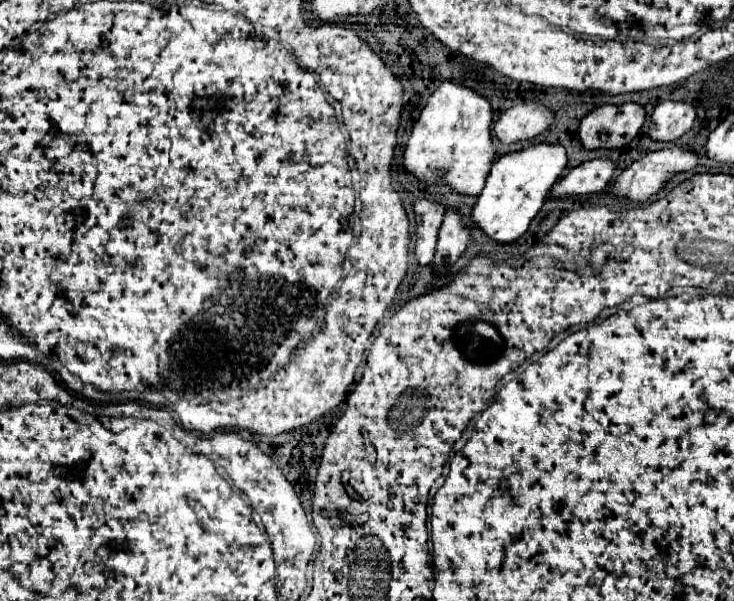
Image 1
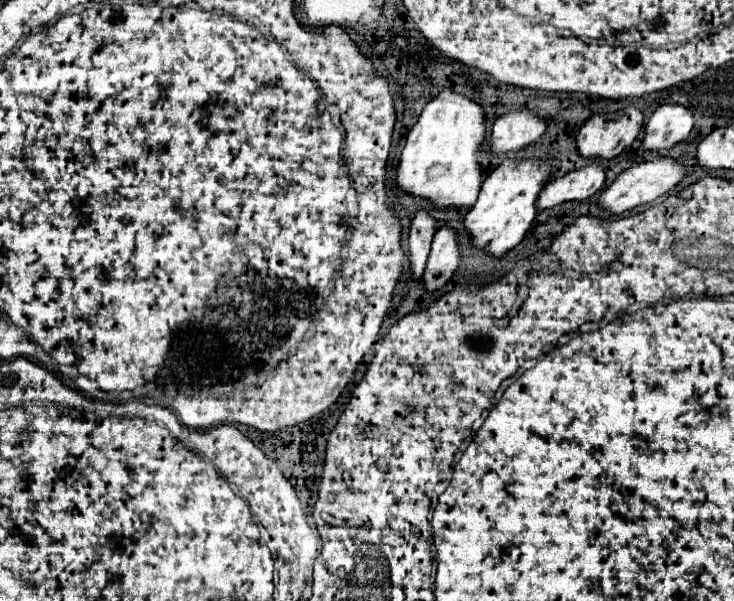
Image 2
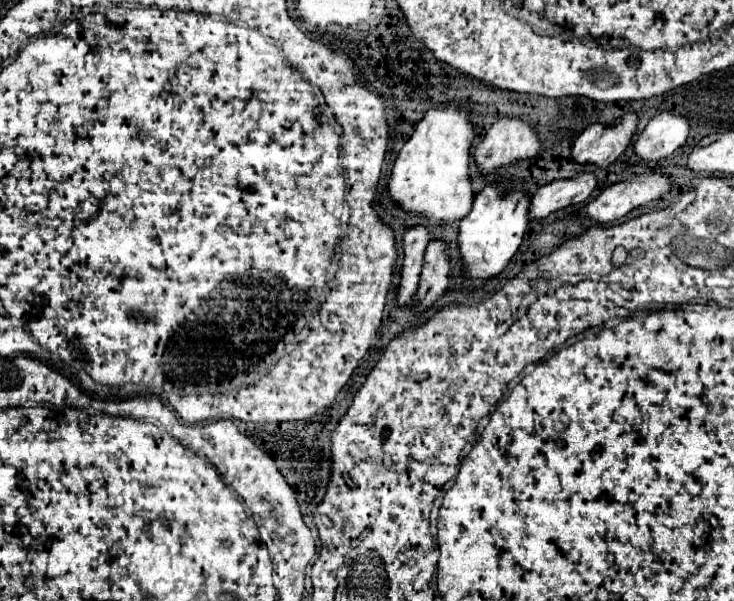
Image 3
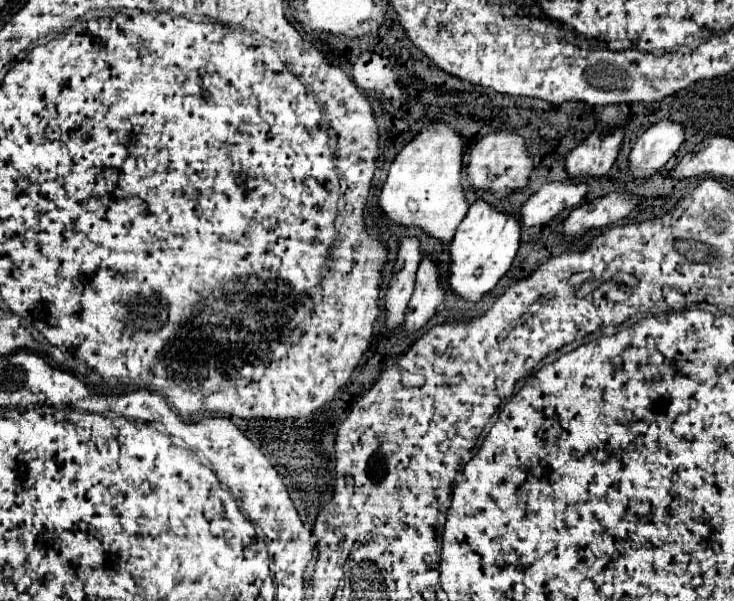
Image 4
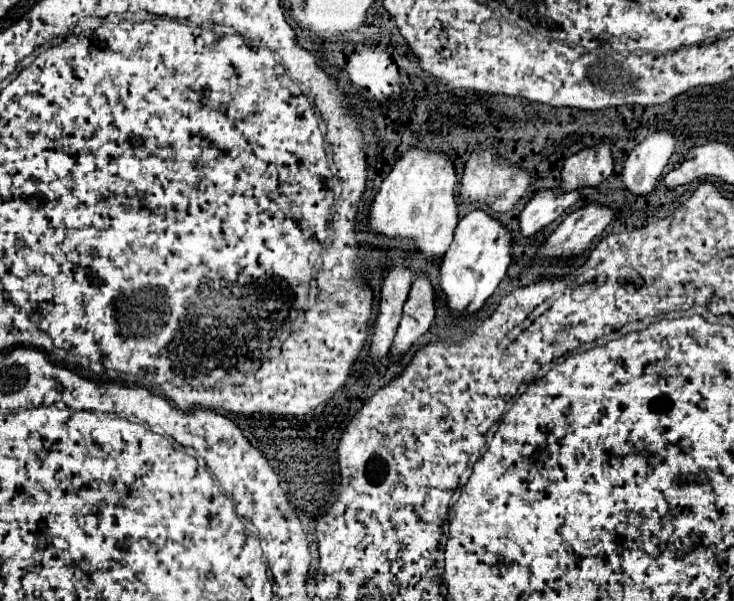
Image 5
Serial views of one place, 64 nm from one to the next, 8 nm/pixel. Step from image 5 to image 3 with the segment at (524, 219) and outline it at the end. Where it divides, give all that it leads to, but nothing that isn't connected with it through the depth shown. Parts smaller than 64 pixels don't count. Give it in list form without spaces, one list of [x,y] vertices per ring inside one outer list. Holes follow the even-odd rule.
[[[582,172],[576,178],[554,180],[538,188],[530,202],[530,218],[546,218],[550,212],[566,208],[570,204],[582,204],[598,188],[598,176],[594,172]]]

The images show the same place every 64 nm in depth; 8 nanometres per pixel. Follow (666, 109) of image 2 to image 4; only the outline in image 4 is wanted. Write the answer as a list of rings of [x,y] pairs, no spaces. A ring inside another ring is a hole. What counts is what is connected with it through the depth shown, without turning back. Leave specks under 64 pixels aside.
[[[660,120],[652,124],[634,144],[630,152],[630,170],[634,180],[646,180],[658,172],[684,142],[684,126],[676,120]]]

